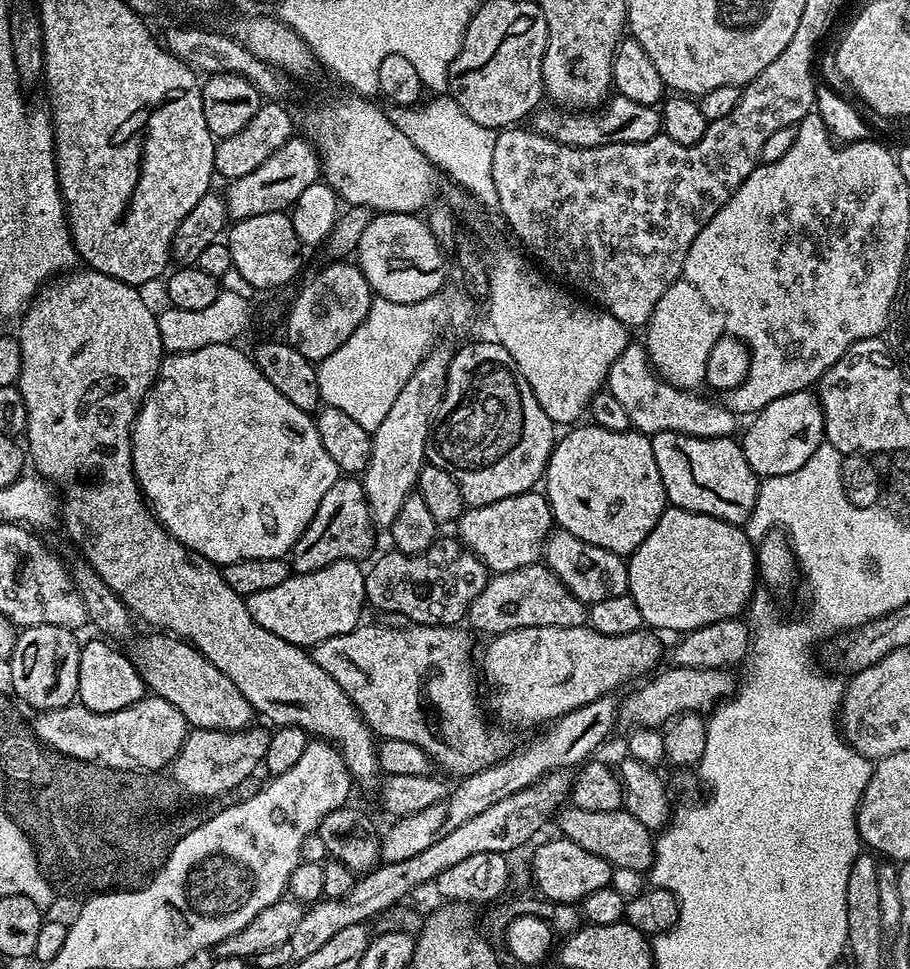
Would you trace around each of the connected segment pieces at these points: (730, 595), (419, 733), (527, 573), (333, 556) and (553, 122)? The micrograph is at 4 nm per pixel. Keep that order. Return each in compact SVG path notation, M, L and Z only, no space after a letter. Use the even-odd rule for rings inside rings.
M665 507L662 518L658 518L658 522L654 526L654 530L650 530L650 534L646 534L646 538L638 545L638 547L630 553L626 560L628 566L628 590L627 595L634 598L634 602L638 602L638 610L642 610L642 618L645 625L652 630L661 630L665 628L668 632L676 632L675 634L683 634L692 632L695 628L702 626L710 626L714 622L723 622L724 620L737 619L747 609L752 602L752 594L758 588L758 569L756 566L756 549L753 541L749 540L747 531L739 524L731 524L725 520L715 520L713 516L706 514L698 514L691 512L685 508Z
M413 623L406 628L375 628L372 624L366 624L352 632L338 634L311 645L310 655L314 662L318 662L318 666L322 666L322 670L326 670L326 674L330 674L330 678L334 678L334 682L338 682L338 686L342 686L342 690L346 690L352 704L373 733L386 740L414 742L414 746L426 753L437 769L446 768L450 772L471 774L497 763L502 756L500 744L482 720L474 700L473 633L464 626Z
M537 562L518 570L495 573L469 606L466 620L477 633L487 634L499 634L510 628L538 626L582 628L588 624L588 605L574 598L574 594L562 586L562 582L548 567Z
M341 478L326 490L314 518L306 530L296 539L290 553L290 568L293 573L322 570L339 560L363 561L363 556L372 548L371 508L367 502L361 481L356 478Z
M613 95L608 102L605 108L600 108L597 112L576 112L580 110L565 110L560 106L541 107L531 117L530 124L535 131L540 132L546 138L575 148L650 142L650 138L661 135L662 129L659 123L652 122L652 124L644 125L644 116L653 115L653 106L642 106L642 102L633 102L631 98L622 98L618 95Z

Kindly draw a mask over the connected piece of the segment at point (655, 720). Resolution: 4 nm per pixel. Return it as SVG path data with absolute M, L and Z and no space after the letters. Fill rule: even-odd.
M679 666L668 668L666 672L657 671L651 679L644 682L649 684L644 684L637 692L630 693L626 698L623 697L620 706L623 723L625 720L628 726L660 728L685 714L700 714L703 713L703 708L711 709L717 702L731 697L738 688L738 680L735 680L732 677L733 673L726 668L681 668Z

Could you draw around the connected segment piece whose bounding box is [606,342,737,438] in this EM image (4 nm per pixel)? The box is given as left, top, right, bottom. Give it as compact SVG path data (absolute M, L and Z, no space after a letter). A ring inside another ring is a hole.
M630 342L618 354L618 358L610 366L606 381L607 391L618 398L619 404L623 406L628 415L628 423L637 432L645 434L655 434L657 432L681 432L687 436L701 436L702 438L718 438L719 436L731 437L732 431L736 428L737 417L729 408L725 408L723 403L707 400L695 391L687 388L675 388L670 382L666 382L656 373L655 368L648 361L648 351L643 343Z

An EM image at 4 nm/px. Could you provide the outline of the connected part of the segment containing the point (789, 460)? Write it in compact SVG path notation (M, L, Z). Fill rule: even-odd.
M812 390L774 398L774 402L755 413L751 420L752 425L744 432L742 447L746 462L750 462L750 470L754 470L760 478L794 474L794 470L806 466L810 454L825 443L822 406L819 395Z

